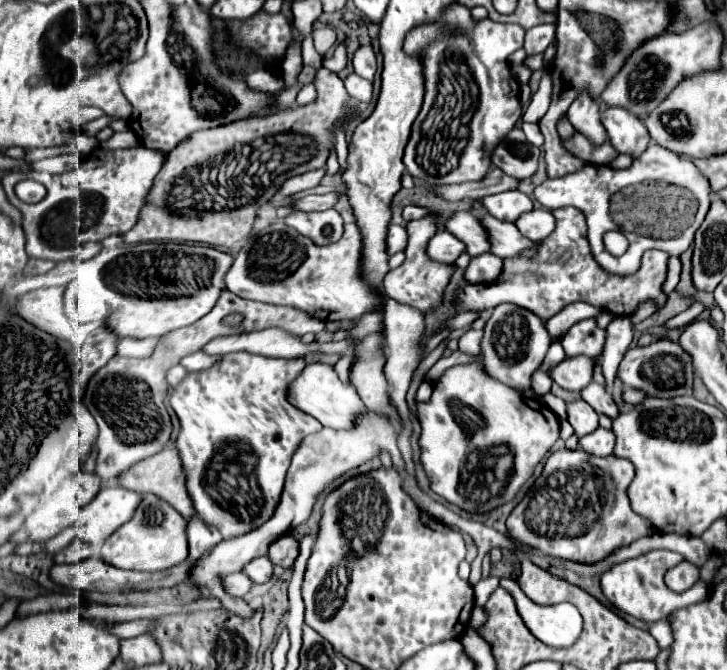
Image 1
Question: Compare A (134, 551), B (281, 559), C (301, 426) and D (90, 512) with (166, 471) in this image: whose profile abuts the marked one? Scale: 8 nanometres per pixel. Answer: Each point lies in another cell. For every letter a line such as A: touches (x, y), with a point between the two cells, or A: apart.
A: touches (167, 503)
B: apart
C: touches (184, 480)
D: touches (129, 489)

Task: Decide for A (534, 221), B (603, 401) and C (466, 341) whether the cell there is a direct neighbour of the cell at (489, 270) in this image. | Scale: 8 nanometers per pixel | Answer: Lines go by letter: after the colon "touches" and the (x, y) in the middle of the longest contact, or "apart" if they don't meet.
A: apart
B: apart
C: apart

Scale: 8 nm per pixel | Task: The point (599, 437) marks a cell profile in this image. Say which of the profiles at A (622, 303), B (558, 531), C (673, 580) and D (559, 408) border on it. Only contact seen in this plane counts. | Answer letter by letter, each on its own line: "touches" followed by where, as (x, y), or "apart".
A: apart
B: touches (593, 455)
C: apart
D: apart

